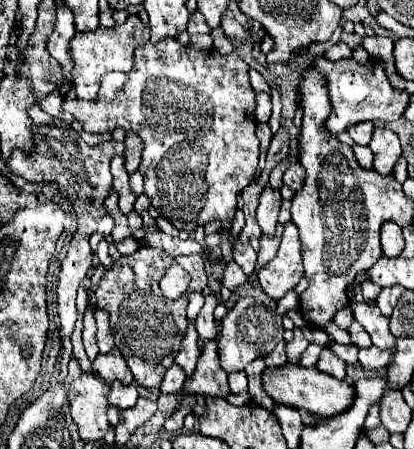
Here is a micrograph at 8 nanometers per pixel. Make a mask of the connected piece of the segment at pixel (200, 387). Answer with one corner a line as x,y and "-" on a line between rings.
208,341
202,347
202,355
198,359
198,367
190,379
184,383
184,393
206,395
206,397
228,397
228,375
218,365
216,341

